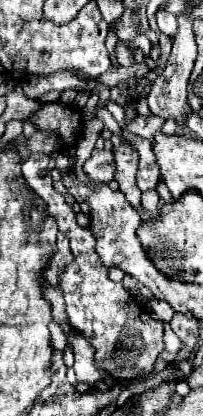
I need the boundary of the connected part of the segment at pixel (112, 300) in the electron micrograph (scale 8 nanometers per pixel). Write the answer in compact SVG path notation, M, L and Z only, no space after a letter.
M30 154L30 158L22 164L22 174L26 178L26 184L44 200L48 214L58 224L58 230L70 238L74 260L60 272L60 286L66 300L68 322L96 350L94 364L98 370L110 374L116 380L148 376L154 370L160 352L164 350L164 324L160 320L154 320L142 306L138 306L136 298L128 290L124 290L122 284L116 284L108 278L108 268L102 264L94 250L96 242L90 234L90 228L78 226L66 198L52 188L48 162L50 158L46 154Z

